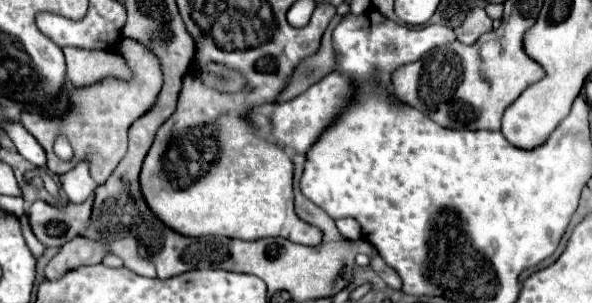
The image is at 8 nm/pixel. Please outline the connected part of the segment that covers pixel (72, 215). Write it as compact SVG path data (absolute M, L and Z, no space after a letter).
M91 199L81 205L69 203L67 207L51 207L35 201L25 209L31 231L45 247L61 247L69 239L81 235L91 217Z

